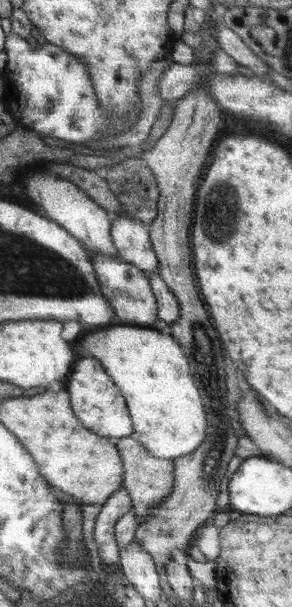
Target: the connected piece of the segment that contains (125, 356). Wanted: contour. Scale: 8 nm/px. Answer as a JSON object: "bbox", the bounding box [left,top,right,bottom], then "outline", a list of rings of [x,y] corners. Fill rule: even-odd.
{"bbox":[76,324,208,460],"outline":[[[110,324],[97,329],[87,329],[86,334],[76,342],[76,346],[88,350],[91,358],[102,364],[105,372],[120,388],[133,420],[132,438],[146,446],[146,450],[152,451],[158,458],[174,460],[193,453],[206,440],[208,419],[204,412],[204,404],[190,372],[188,355],[172,334],[162,333],[154,327]]]}

